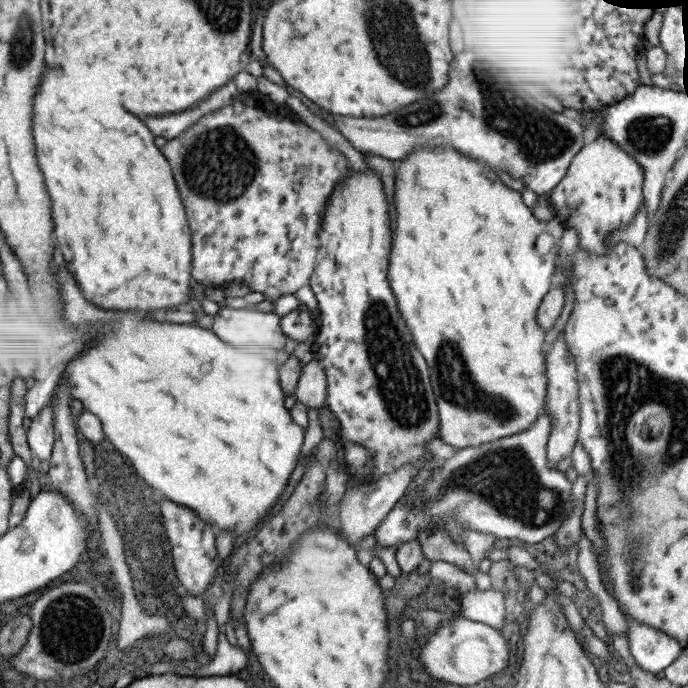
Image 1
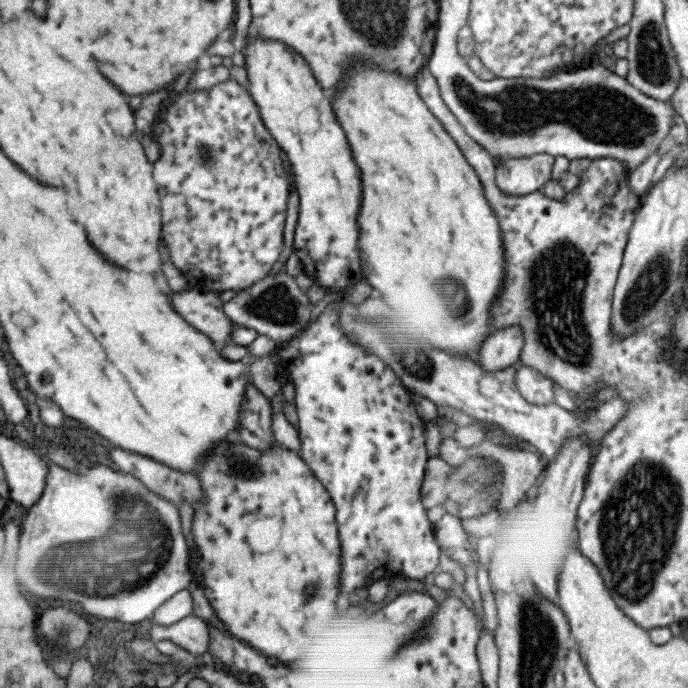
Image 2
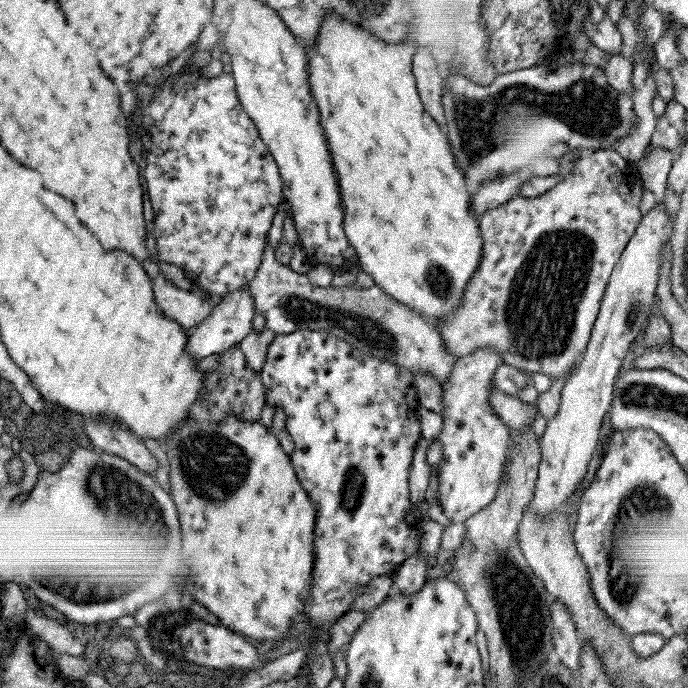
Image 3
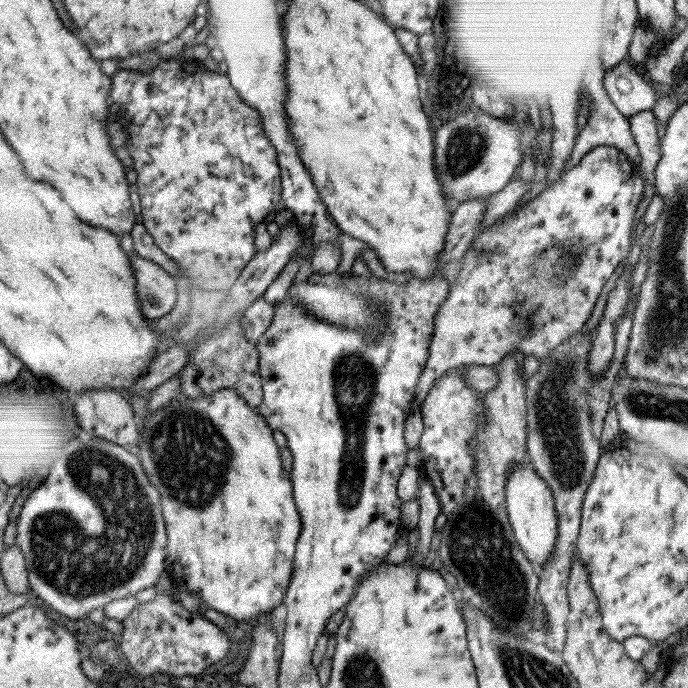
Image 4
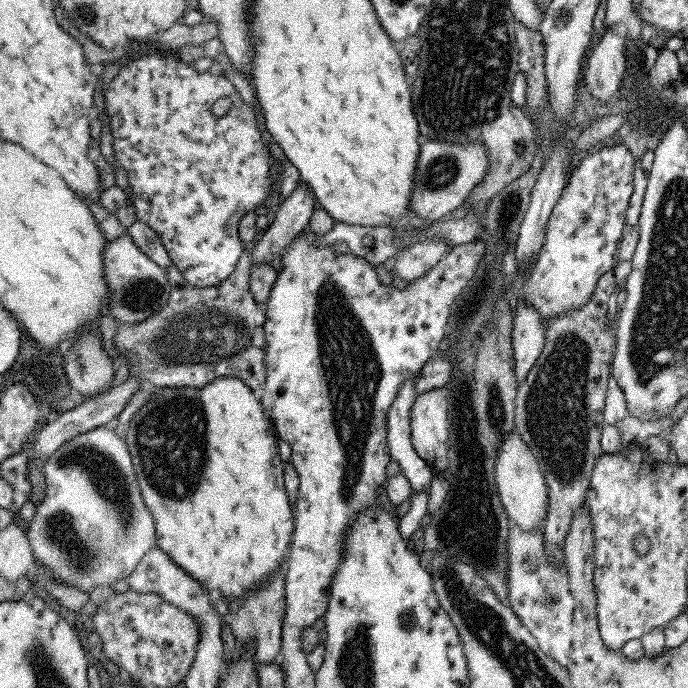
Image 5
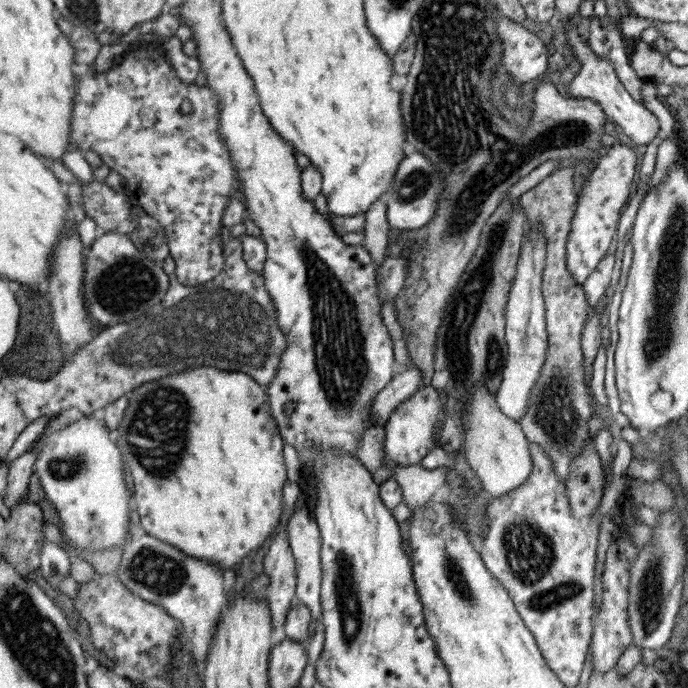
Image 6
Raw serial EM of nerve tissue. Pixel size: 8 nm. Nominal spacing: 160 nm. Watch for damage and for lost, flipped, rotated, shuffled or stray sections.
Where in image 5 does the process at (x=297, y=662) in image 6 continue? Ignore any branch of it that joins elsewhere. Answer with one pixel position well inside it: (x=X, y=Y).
(x=271, y=679)

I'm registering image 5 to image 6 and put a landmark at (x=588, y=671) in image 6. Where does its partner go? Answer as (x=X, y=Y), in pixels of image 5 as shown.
(x=588, y=671)

